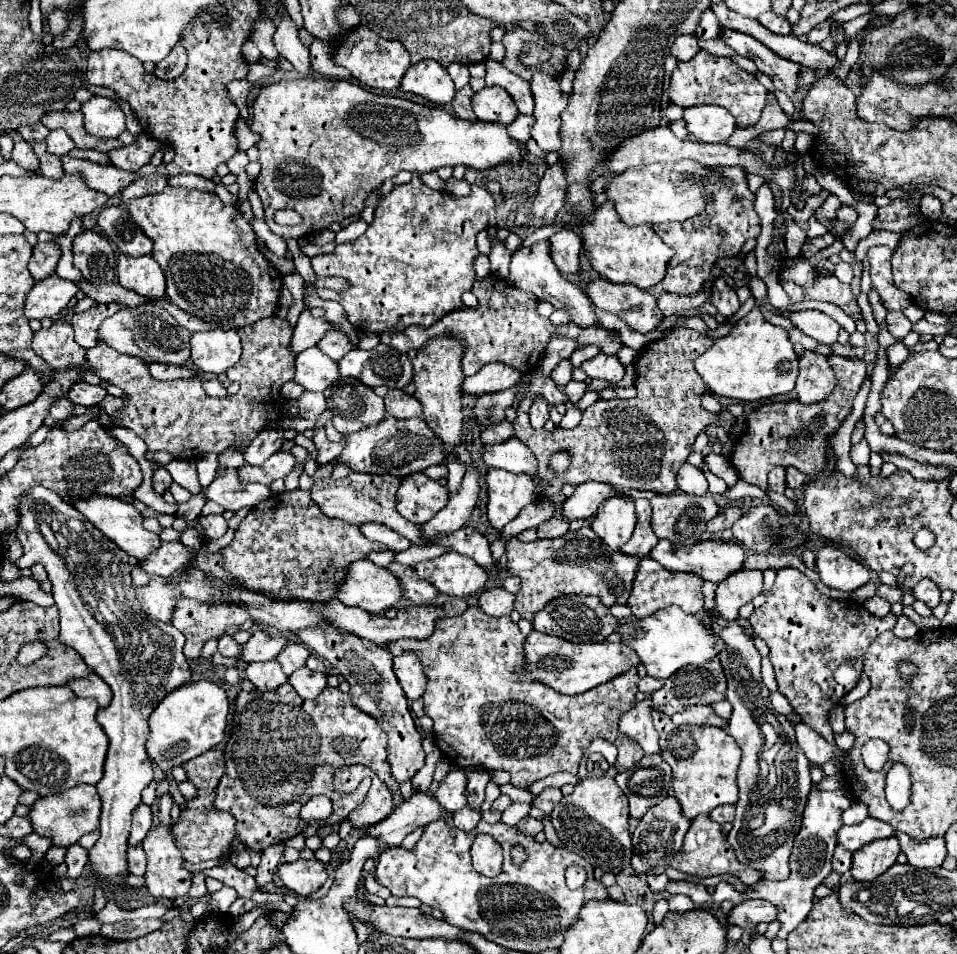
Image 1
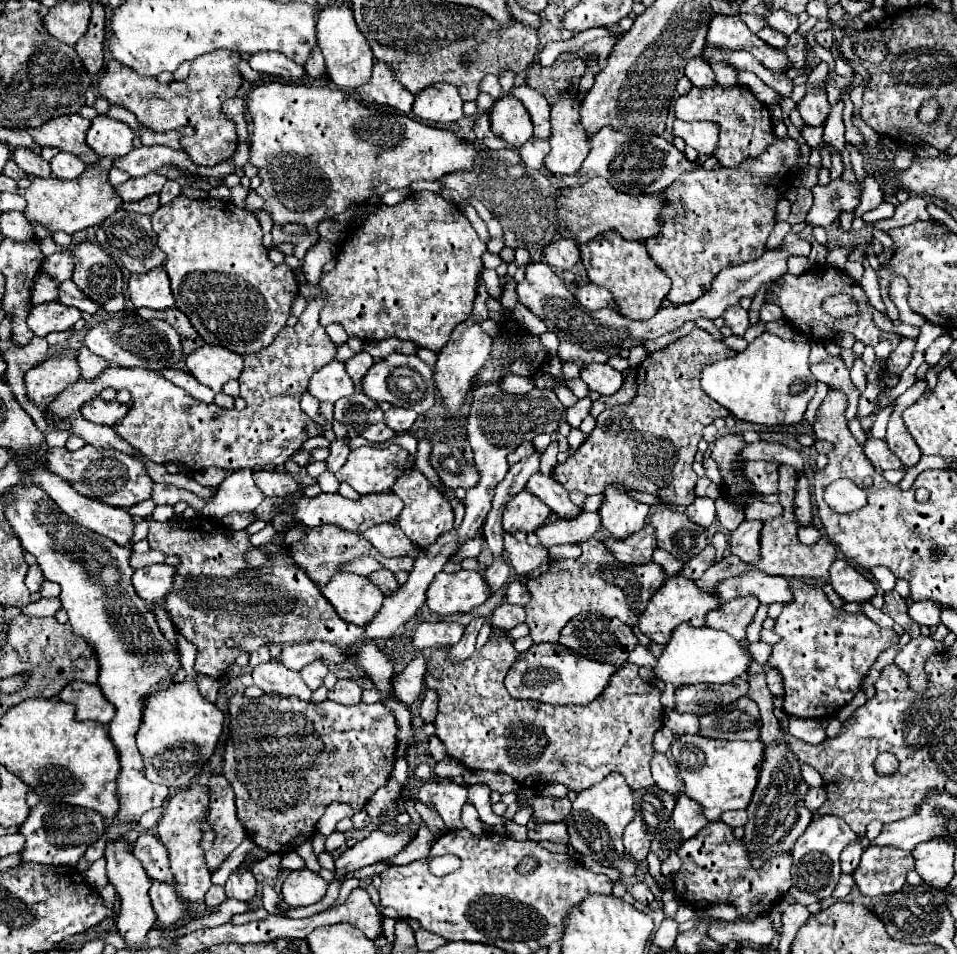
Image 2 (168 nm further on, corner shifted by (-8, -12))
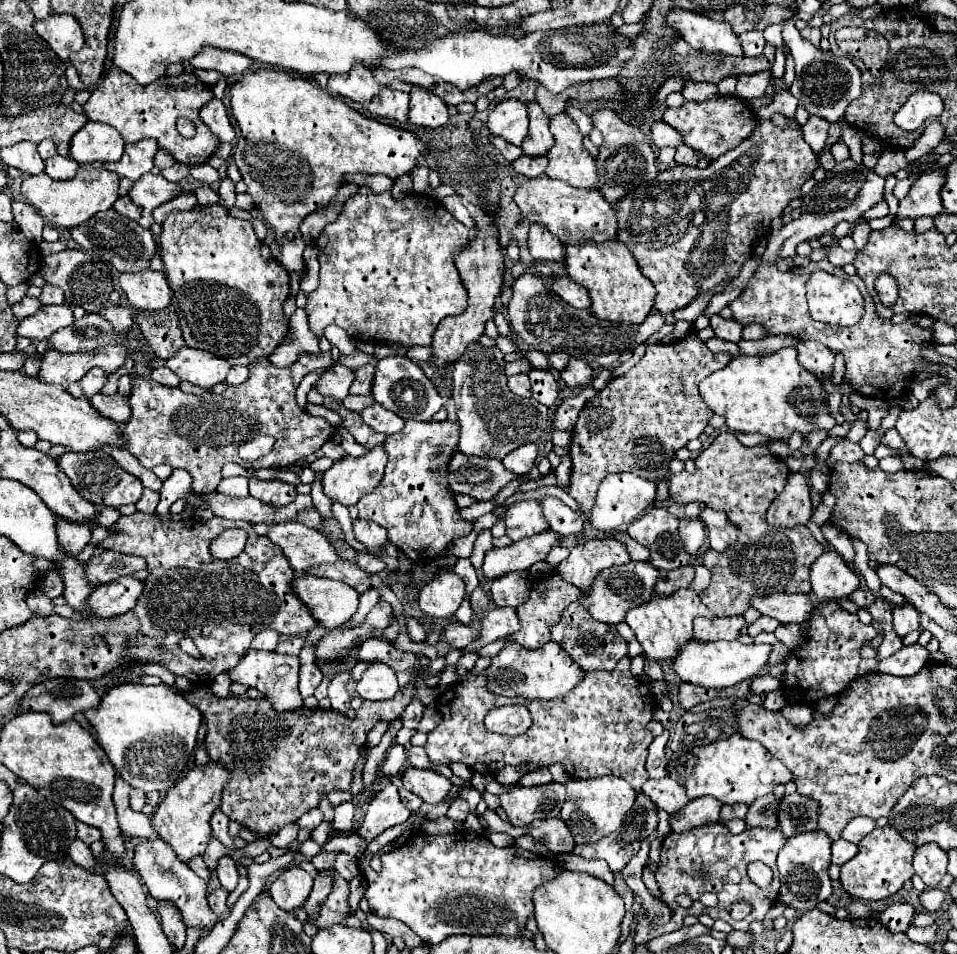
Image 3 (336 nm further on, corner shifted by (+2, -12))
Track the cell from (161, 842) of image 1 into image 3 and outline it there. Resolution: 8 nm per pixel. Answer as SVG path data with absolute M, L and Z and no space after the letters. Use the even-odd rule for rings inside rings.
M207 762L205 766L195 766L187 772L187 776L177 782L167 796L161 800L161 804L155 808L153 814L153 828L159 832L159 836L171 844L171 848L177 852L177 856L187 862L189 858L203 854L209 840L211 840L211 816L221 804L223 788L227 786L231 778L231 772L219 764L219 762Z

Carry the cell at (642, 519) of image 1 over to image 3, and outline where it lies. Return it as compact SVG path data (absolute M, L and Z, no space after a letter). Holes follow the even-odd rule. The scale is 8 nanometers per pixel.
M611 536L603 540L585 540L571 548L569 558L557 566L557 574L577 588L587 590L603 568L627 564L629 560L625 546L615 538L611 540Z

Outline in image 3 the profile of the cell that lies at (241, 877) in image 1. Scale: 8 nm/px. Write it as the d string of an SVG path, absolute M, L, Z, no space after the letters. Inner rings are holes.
M221 856L219 858L219 866L217 866L217 876L219 876L219 882L223 884L225 890L233 890L237 886L237 880L239 880L239 872L237 872L237 864L231 856Z

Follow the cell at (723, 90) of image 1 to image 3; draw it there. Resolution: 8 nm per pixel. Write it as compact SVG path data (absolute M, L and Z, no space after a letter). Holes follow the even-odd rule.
M719 96L705 102L685 102L681 108L667 108L663 114L663 122L673 126L683 136L683 142L687 146L699 150L703 156L711 160L735 148L741 140L751 136L755 128L755 118L751 108L747 106L745 100L735 96Z

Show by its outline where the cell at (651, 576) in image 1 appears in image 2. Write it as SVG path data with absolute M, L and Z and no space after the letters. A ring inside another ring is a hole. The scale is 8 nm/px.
M675 576L675 578L667 578L665 584L659 588L659 592L653 594L653 600L649 600L645 612L641 614L639 620L639 630L653 642L657 644L665 644L665 640L669 640L673 628L677 624L691 624L691 626L705 626L705 616L709 610L715 610L717 598L705 590L701 590L693 580L685 578L685 576Z

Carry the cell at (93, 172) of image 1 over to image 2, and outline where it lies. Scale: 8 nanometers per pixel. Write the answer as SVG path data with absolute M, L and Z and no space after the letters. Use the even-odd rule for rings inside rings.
M149 174L149 176L127 180L125 184L117 186L115 192L119 194L119 198L123 202L135 202L135 200L141 200L145 196L159 194L165 182L167 182L165 176L161 176L161 174Z

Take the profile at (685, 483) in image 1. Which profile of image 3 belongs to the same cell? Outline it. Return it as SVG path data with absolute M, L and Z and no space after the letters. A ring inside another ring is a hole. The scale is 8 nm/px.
M681 520L679 522L679 534L681 534L681 540L685 544L685 552L689 556L695 556L699 554L703 542L705 542L705 528L703 528L703 522L701 520Z

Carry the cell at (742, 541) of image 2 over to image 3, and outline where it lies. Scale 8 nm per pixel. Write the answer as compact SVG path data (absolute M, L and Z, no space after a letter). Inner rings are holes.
M703 508L699 518L703 520L705 528L709 530L709 544L713 550L723 552L731 542L737 540L739 530L727 520L727 514L723 510L713 510L713 508Z

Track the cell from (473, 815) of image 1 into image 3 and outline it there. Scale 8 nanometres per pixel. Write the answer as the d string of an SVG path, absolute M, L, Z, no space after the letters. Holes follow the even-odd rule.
M457 798L457 800L449 806L449 810L447 810L447 816L449 816L451 820L457 820L457 822L463 822L463 820L467 818L467 814L469 814L469 804L467 804L467 800L463 800L463 798Z

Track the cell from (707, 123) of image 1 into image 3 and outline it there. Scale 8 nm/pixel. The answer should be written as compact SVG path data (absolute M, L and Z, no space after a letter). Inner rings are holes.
M653 122L649 132L651 132L651 146L655 148L665 148L665 146L677 148L683 144L679 132L675 132L675 128L671 128L665 122Z

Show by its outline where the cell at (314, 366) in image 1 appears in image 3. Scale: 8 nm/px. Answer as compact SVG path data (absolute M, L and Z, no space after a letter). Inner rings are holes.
M335 364L329 370L325 370L325 374L317 380L315 386L323 396L343 400L349 394L349 386L353 380L355 380L353 368L345 368L341 364Z

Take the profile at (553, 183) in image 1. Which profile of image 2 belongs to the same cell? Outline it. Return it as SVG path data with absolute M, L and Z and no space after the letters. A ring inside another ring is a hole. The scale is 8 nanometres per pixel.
M603 128L599 134L591 138L591 152L583 160L583 166L577 174L563 176L559 188L569 188L569 186L581 186L593 176L603 176L609 180L609 184L617 190L625 190L629 194L639 194L639 192L657 192L667 186L671 186L681 174L693 172L701 168L701 162L689 162L687 156L677 150L671 142L667 142L661 136L627 136L621 132L615 132L611 128Z

